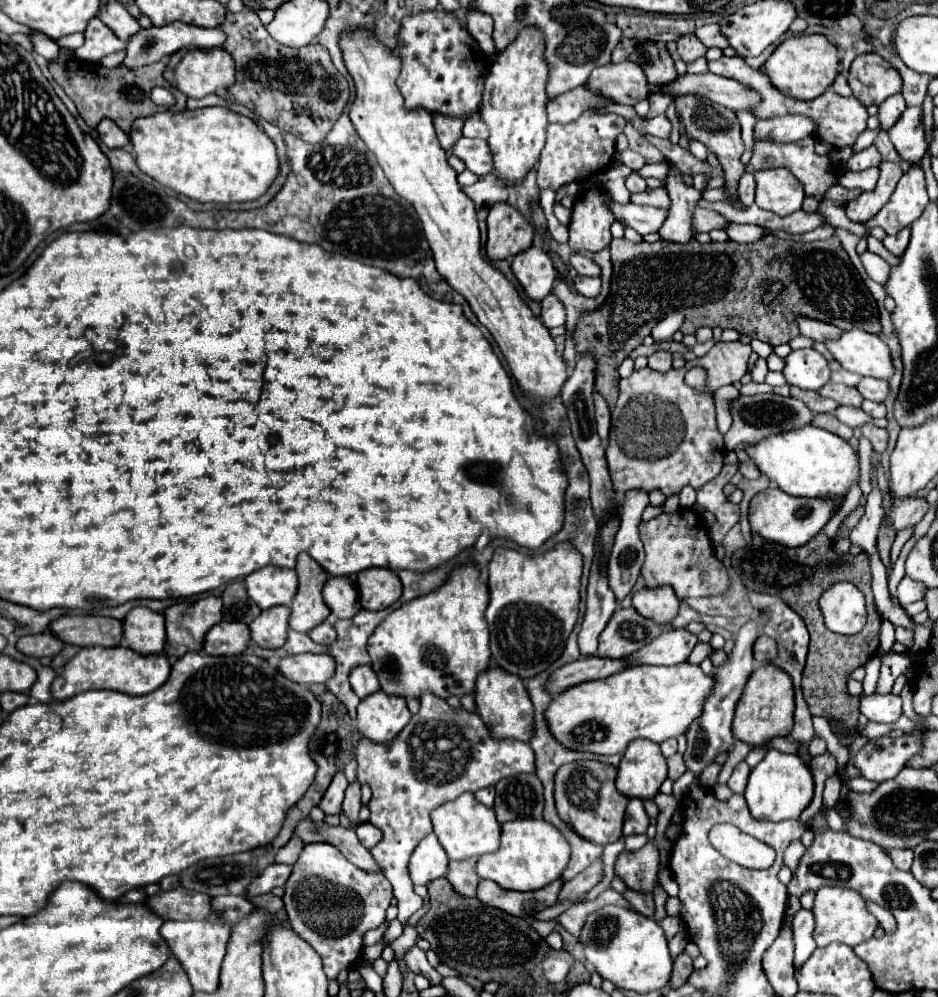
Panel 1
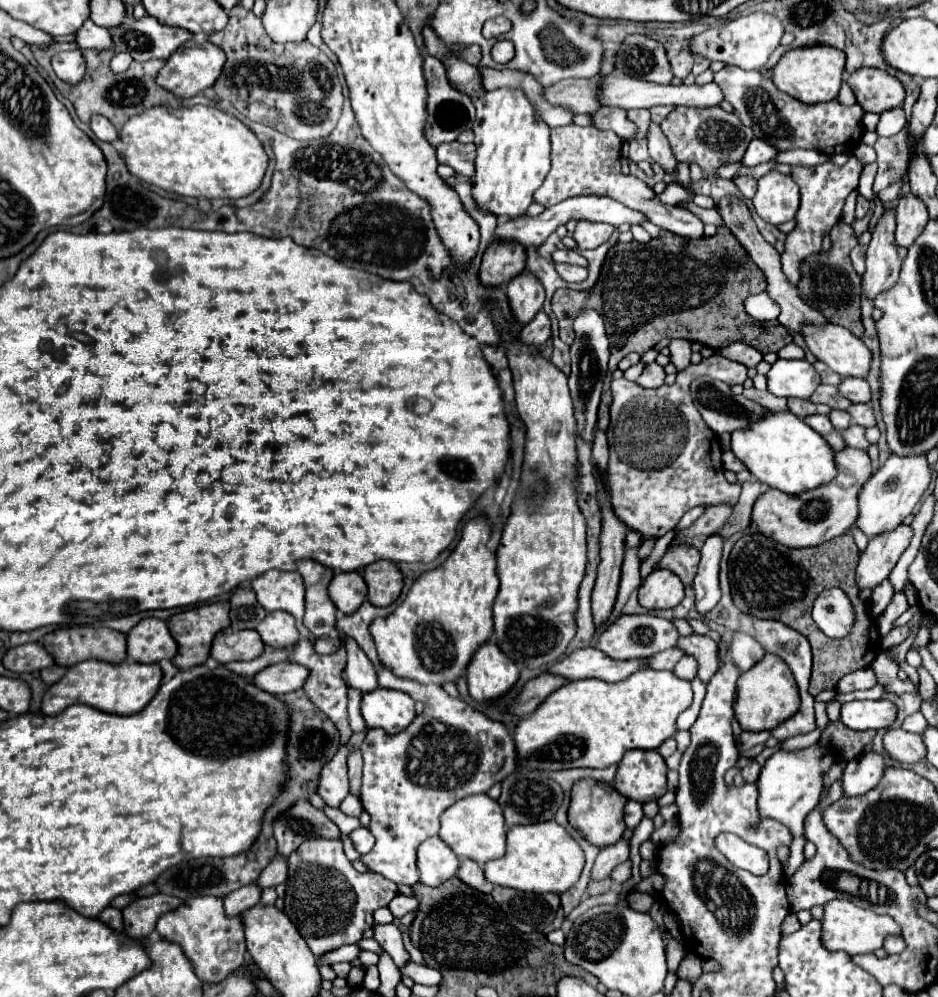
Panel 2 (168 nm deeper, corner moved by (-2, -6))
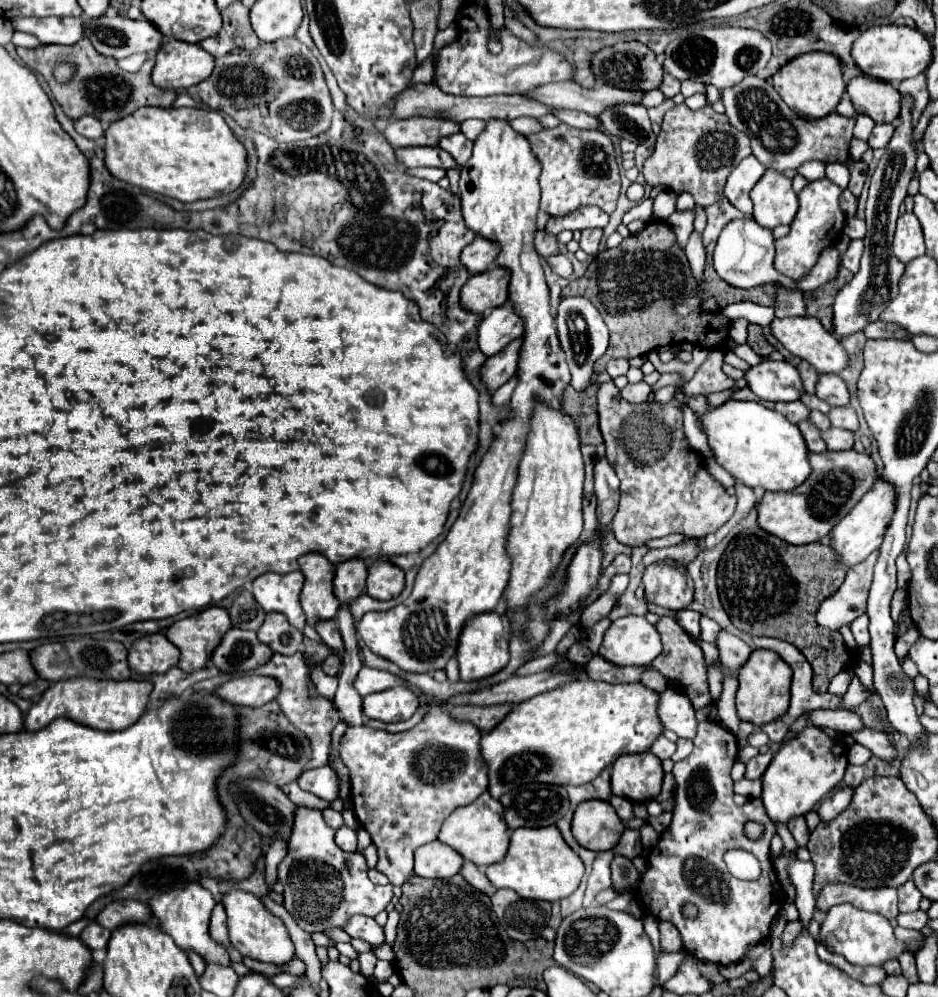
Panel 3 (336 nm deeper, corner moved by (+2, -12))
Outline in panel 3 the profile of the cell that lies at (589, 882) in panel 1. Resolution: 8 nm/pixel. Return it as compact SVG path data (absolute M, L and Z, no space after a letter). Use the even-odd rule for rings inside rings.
M626 828L618 846L614 848L616 854L622 854L626 858L636 858L642 852L642 842L640 842L640 830L638 828Z

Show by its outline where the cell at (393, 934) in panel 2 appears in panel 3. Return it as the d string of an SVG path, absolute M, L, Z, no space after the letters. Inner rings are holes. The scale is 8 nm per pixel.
M352 916L348 924L344 924L344 932L350 934L352 938L362 938L368 944L382 944L384 942L384 932L376 924L374 918L368 916Z

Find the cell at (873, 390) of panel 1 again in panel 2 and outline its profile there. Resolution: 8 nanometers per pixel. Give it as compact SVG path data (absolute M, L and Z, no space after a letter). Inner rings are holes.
M844 378L838 390L840 390L840 394L842 394L844 398L848 398L848 400L852 400L852 402L862 402L862 404L866 404L866 402L870 402L870 398L872 398L870 386L868 386L868 382L862 380L862 378Z

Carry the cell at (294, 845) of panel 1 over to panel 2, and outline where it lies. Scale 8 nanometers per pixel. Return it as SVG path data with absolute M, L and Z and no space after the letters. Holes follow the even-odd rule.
M278 854L260 874L260 878L256 880L256 884L260 888L268 888L268 886L278 886L282 882L286 882L288 878L288 864L286 864L286 856Z

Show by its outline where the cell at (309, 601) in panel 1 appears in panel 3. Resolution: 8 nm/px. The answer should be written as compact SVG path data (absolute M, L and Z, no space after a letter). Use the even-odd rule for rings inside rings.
M308 552L300 556L298 564L300 564L300 572L306 576L300 594L306 622L314 626L318 620L334 618L340 608L340 602L332 588L336 566L332 566L328 558L320 552Z

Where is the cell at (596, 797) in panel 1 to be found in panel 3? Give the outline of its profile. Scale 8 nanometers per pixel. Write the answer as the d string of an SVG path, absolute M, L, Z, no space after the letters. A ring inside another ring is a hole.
M586 800L574 812L572 834L578 844L588 850L612 850L618 844L622 832L624 824L616 816L610 802Z

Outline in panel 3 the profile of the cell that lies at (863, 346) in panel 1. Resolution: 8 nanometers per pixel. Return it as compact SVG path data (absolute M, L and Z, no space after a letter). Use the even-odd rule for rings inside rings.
M796 316L796 318L774 318L770 322L770 332L772 336L794 356L806 360L808 364L812 364L820 374L828 374L834 372L838 374L840 370L844 370L848 366L848 354L842 348L840 340L834 338L828 330L822 328L822 324L818 320L814 320L812 316Z

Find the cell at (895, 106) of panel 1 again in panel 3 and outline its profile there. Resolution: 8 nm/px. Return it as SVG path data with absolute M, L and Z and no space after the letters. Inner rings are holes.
M876 124L870 138L868 138L868 144L870 148L886 148L888 140L892 138L894 134L894 126L892 124Z

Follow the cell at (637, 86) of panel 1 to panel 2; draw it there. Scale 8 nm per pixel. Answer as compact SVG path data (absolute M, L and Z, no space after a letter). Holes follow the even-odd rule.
M598 74L596 78L590 80L564 80L558 82L556 86L546 88L546 100L552 104L562 104L570 106L572 112L580 114L592 114L592 110L602 108L600 102L596 102L596 82L604 78Z

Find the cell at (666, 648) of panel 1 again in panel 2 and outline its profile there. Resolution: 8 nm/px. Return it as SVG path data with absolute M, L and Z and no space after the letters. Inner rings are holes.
M584 648L576 650L566 656L562 662L554 664L548 672L566 676L568 680L584 680L584 678L598 678L606 682L620 682L626 680L630 674L638 670L646 670L648 660L632 658L632 660L612 660L602 654L598 648Z

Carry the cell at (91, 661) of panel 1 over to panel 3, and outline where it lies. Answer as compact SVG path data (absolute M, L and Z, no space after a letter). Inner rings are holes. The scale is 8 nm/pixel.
M68 678L48 686L48 690L40 696L38 702L32 704L24 718L24 730L38 732L46 728L56 718L68 718L78 724L96 728L96 730L124 730L138 722L138 718L146 712L148 698L152 692L152 684L146 680L90 680L90 678Z

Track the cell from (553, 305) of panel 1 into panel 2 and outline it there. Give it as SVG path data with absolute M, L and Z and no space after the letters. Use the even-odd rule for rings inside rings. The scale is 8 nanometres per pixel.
M540 310L532 322L528 322L522 332L520 332L520 340L524 344L544 344L552 334L552 324L550 324L550 318L546 316L544 310Z

